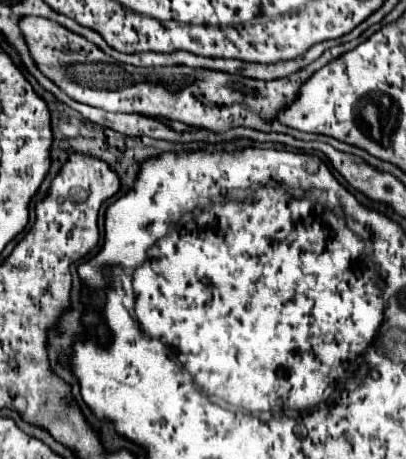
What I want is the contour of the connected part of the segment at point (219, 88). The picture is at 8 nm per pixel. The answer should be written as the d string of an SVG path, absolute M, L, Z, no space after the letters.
M26 16L18 22L18 28L38 70L76 102L108 112L142 112L150 116L164 116L186 124L198 124L214 132L226 132L244 126L258 132L280 132L292 138L302 136L302 132L276 122L274 112L290 104L296 98L302 82L322 66L318 58L306 68L270 82L210 70L194 70L186 66L134 68L118 64L114 58L106 56L86 38L72 34L52 20Z

